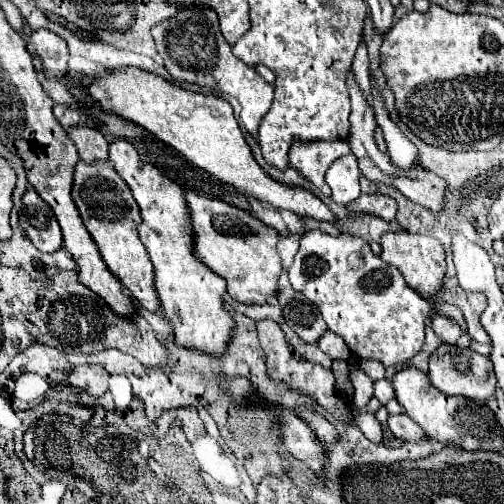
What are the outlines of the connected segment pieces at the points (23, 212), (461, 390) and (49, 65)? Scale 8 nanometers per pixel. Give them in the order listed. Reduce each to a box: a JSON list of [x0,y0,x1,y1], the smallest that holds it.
[[20,187,62,253],[428,343,496,401],[28,29,70,79]]

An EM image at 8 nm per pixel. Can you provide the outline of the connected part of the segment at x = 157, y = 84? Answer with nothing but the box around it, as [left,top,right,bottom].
[88,69,336,223]

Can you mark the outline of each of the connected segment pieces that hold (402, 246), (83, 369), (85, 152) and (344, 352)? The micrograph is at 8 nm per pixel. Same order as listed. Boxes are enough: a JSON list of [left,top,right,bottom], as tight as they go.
[[382,235,446,299],[68,365,108,397],[68,127,108,161],[318,331,350,361]]

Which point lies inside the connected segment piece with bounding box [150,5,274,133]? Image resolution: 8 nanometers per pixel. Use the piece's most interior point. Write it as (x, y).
(193, 49)

